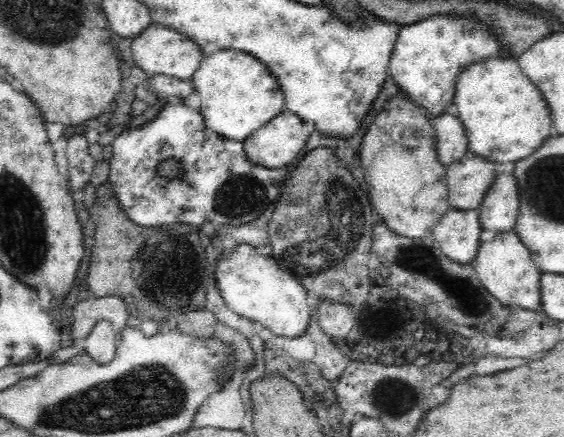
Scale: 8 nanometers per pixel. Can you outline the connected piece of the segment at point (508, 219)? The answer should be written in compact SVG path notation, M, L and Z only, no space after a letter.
M497 174L479 206L481 230L512 231L519 213L518 198L514 175Z

